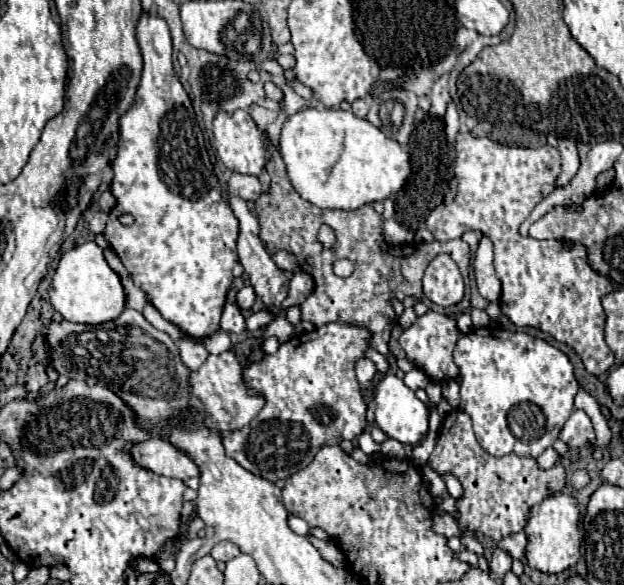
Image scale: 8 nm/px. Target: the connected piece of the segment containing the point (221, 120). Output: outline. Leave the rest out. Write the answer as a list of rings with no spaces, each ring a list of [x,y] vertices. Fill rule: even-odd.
[[[219,111],[215,121],[213,121],[213,137],[215,137],[215,147],[221,163],[241,175],[259,175],[267,163],[267,153],[263,147],[263,133],[257,129],[255,121],[247,111],[233,111],[225,113]]]

